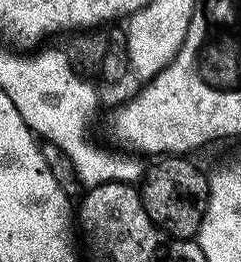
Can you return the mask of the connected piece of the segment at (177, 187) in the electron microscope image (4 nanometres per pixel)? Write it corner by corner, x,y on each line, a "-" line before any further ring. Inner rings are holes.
187,156
160,157
152,161
155,163
151,167
148,165
144,169
137,186
145,212
149,212
149,220
153,220
153,224
157,224
157,228
161,228
171,238
194,239
205,216
209,178
191,160

